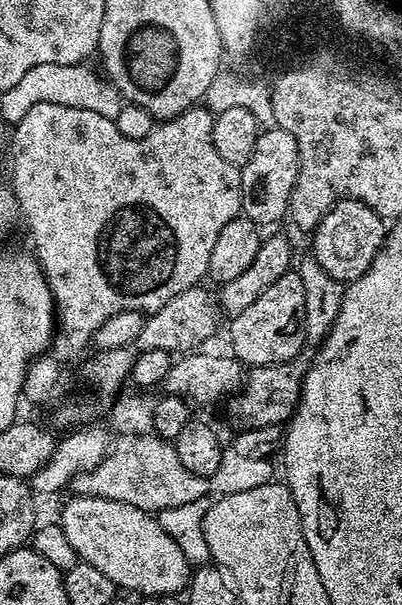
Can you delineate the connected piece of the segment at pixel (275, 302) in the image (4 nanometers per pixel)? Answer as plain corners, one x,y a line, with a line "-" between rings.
292,269
277,277
277,281
273,281
273,285
269,285
249,309
241,309
241,313
230,320
230,354
248,368
274,367
276,363
298,360
305,340
304,317
305,285
298,270

